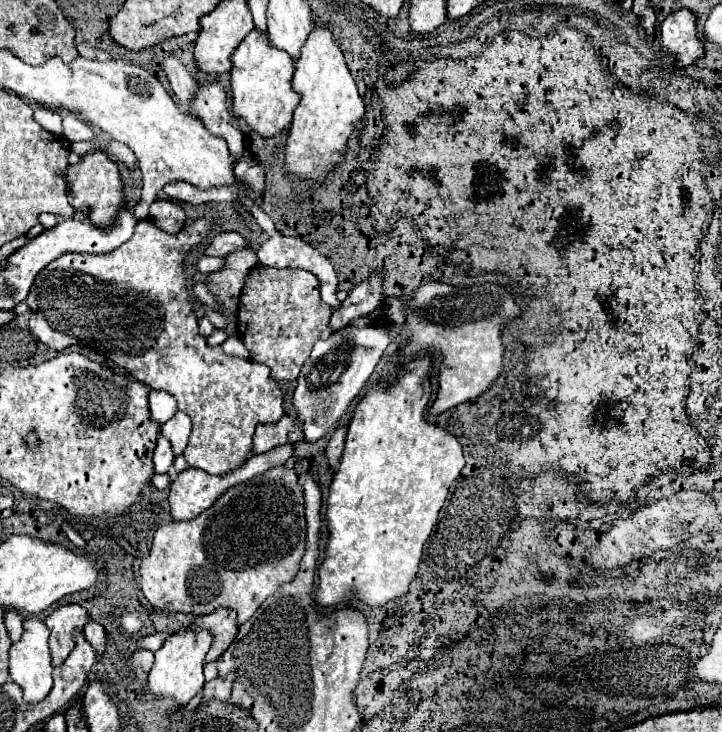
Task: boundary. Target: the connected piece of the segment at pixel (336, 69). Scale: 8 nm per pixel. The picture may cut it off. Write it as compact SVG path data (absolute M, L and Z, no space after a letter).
M314 26L306 38L296 62L292 86L300 94L300 104L294 112L286 144L286 170L298 178L322 182L328 172L342 162L348 138L364 128L364 102L358 100L356 82L350 76L344 54L326 26Z

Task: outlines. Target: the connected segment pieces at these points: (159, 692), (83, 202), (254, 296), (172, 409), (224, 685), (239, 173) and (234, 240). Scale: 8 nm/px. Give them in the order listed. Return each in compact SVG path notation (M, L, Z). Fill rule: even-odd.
M192 622L182 624L178 632L174 632L154 654L154 666L148 676L148 692L154 696L172 696L178 700L178 704L188 704L192 696L204 686L204 658L206 652L212 646L212 632L206 632L204 628L194 628Z
M96 150L96 152L88 152L84 156L80 156L80 162L70 166L68 172L64 172L66 176L66 184L68 184L68 200L76 210L86 210L90 220L100 226L106 228L108 224L114 222L116 214L120 208L124 208L124 192L122 192L122 180L120 180L120 172L118 172L118 164L108 158L104 152Z
M256 266L240 294L236 334L250 350L250 358L272 370L274 380L296 380L316 340L330 336L330 316L332 310L320 300L320 284L314 274L298 268Z
M152 390L150 392L150 412L152 412L152 420L156 420L158 424L164 424L168 418L172 418L178 412L178 402L168 392Z
M214 678L214 680L206 682L206 686L204 686L204 700L210 700L210 698L228 700L230 698L230 688L232 688L232 680Z
M244 156L236 162L234 174L238 180L242 180L250 192L260 194L264 190L264 166L258 160L252 160L252 156Z
M222 232L214 236L212 244L206 248L208 256L228 256L240 248L252 248L252 242L238 232Z

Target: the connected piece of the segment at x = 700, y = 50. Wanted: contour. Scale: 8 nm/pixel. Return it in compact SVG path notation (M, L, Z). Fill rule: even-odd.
M688 8L670 14L662 26L662 48L676 56L678 66L688 66L704 54L704 42L696 26L698 18Z

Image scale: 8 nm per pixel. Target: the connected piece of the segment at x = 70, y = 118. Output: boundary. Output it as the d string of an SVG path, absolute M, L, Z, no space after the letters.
M68 114L62 118L62 128L64 128L64 138L68 138L70 142L96 138L96 134L86 124L82 124L74 114Z

